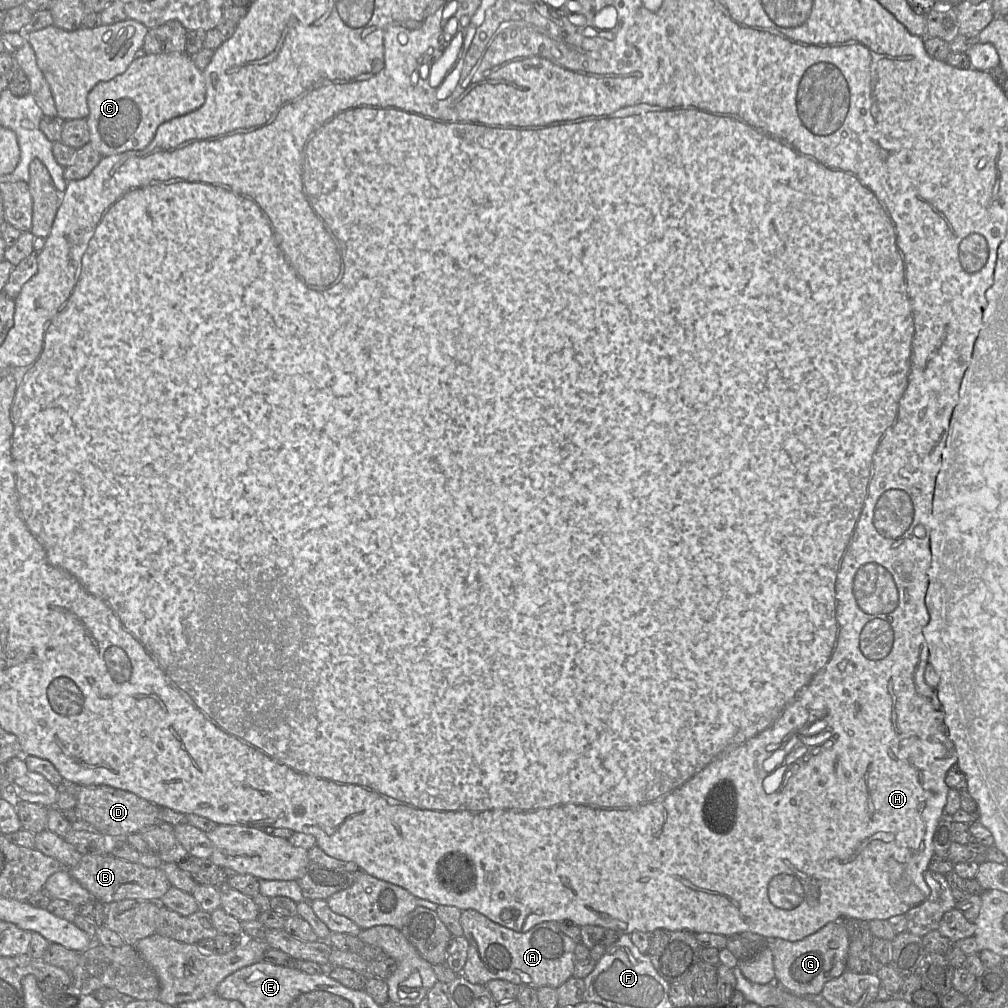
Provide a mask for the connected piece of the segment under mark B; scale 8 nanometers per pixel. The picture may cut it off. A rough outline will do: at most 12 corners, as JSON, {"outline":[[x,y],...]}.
{"outline":[[85,854],[70,875],[105,905],[159,902],[160,867]]}

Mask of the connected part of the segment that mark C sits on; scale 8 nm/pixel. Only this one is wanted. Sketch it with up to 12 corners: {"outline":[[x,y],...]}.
{"outline":[[185,52],[136,57],[89,92],[89,143],[141,150],[203,105]]}

